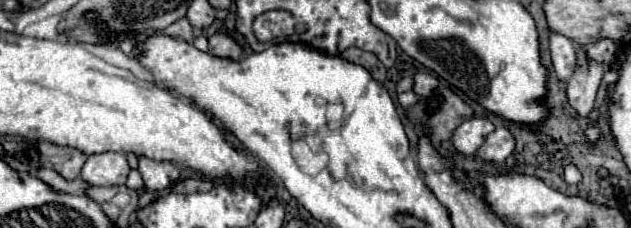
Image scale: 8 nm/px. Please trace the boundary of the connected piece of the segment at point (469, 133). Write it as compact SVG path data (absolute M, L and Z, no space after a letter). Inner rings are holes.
M473 117L471 121L465 121L463 125L459 125L459 129L455 131L455 137L453 137L453 145L459 153L473 155L483 145L487 135L493 131L495 131L495 125L489 119Z

